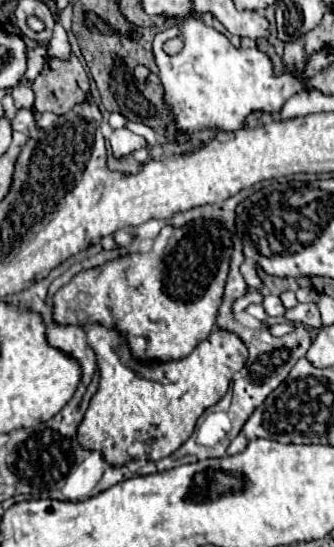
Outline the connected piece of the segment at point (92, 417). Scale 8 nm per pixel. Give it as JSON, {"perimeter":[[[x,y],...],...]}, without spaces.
{"perimeter":[[[87,323],[87,341],[95,347],[101,383],[77,435],[85,449],[101,451],[109,465],[123,465],[135,459],[127,453],[129,445],[135,441],[145,443],[143,459],[147,461],[159,461],[177,451],[191,437],[199,415],[223,399],[233,375],[247,361],[245,343],[235,333],[215,327],[211,335],[203,339],[187,357],[149,367],[153,371],[161,371],[161,375],[157,375],[161,381],[157,381],[143,377],[129,367],[137,361],[131,359],[133,355],[129,353],[119,329],[101,323]]]}

